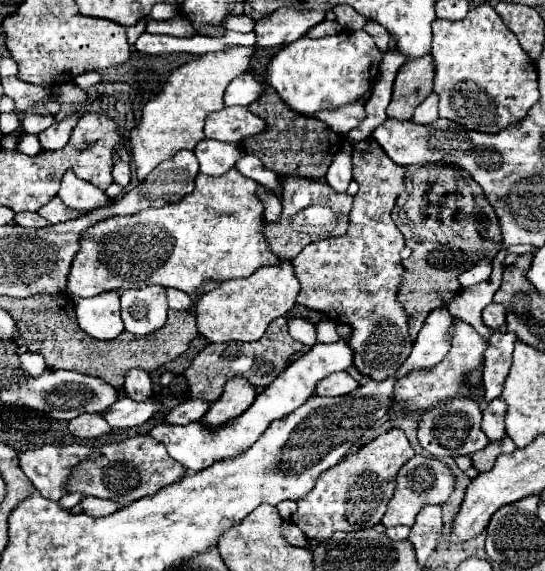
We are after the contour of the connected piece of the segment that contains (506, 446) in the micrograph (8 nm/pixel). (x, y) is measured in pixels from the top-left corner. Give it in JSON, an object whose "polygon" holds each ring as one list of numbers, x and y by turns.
{"polygon":[[504,436,502,440,490,442,486,448,474,452,474,454,472,454,472,466,474,466,478,472,486,472,486,470,490,470,490,468,494,466,496,456,508,454,508,452,514,452,514,450,516,450,516,444,514,444,508,436]]}

